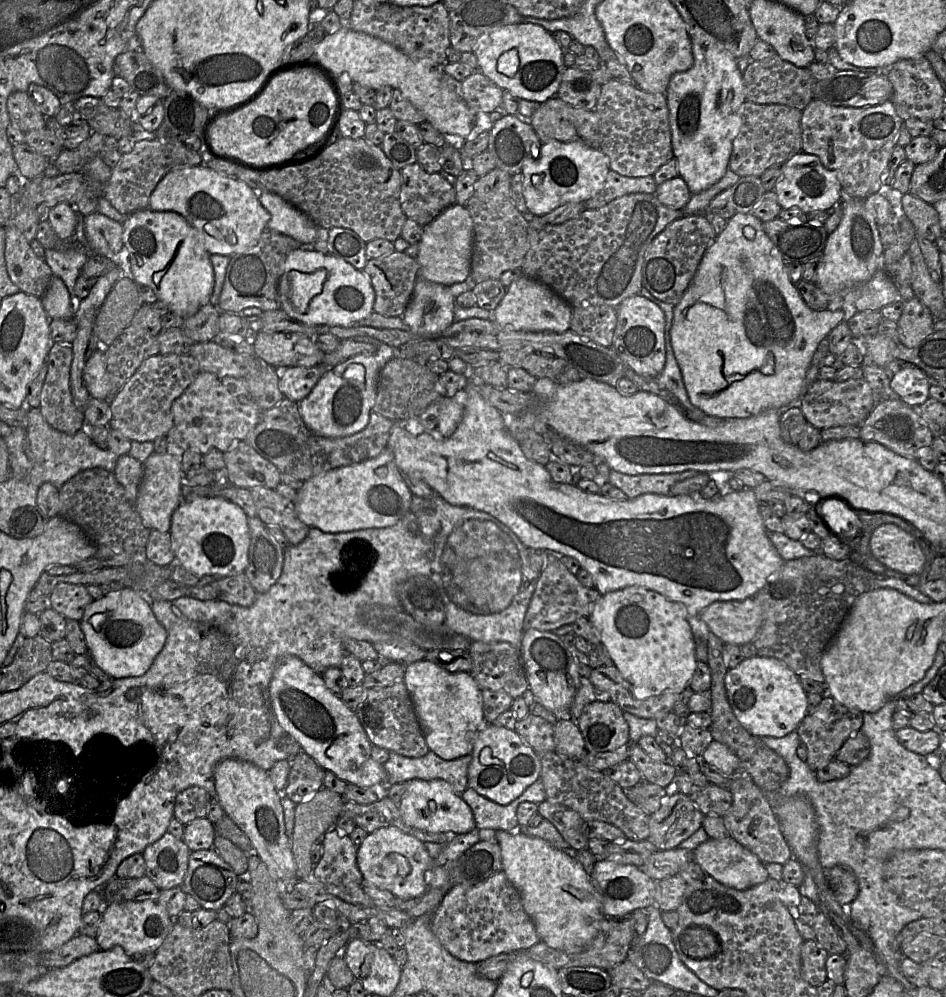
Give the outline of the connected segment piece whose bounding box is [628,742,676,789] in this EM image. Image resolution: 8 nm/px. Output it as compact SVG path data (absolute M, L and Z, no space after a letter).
M637 742L631 744L628 760L633 762L640 771L642 781L648 781L664 789L672 782L676 775L675 767L670 761L654 761Z

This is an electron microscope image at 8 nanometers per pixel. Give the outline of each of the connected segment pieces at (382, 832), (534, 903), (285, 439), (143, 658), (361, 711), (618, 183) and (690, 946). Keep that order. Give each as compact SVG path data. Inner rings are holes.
M389 825L368 833L357 848L357 865L364 884L388 890L395 897L417 898L429 888L424 874L434 865L434 859L422 841Z
M495 831L502 855L502 871L520 894L540 941L549 947L579 952L595 937L606 918L602 898L582 865L549 842L518 832Z
M284 397L274 407L262 412L258 424L245 441L274 464L281 474L292 475L304 482L329 470L357 464L379 455L387 445L394 423L394 420L371 411L363 430L346 437L327 438L312 432L301 417L299 403Z
M123 587L92 601L85 608L80 625L88 654L113 679L144 675L167 639L165 628L151 609L151 601L131 587Z
M404 682L366 689L364 699L354 712L373 746L411 758L424 756L430 751Z
M610 170L603 188L595 196L585 201L584 207L585 210L599 209L624 195L655 194L656 188L653 176L627 177Z
M694 925L685 930L682 949L686 955L693 959L708 959L719 951L719 941L710 928Z

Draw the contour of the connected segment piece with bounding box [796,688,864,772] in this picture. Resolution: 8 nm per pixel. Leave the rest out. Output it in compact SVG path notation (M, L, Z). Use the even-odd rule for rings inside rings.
M828 688L823 693L823 700L813 713L807 713L798 725L796 732L801 743L807 748L806 764L815 772L827 766L835 758L843 743L854 733L861 730L864 716L861 711L849 709L829 695Z

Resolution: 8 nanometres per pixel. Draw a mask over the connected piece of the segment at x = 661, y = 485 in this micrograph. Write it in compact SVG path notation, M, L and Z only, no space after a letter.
M694 470L677 473L627 475L610 471L609 483L622 490L629 499L646 493L671 495L671 486L679 481L700 474Z

